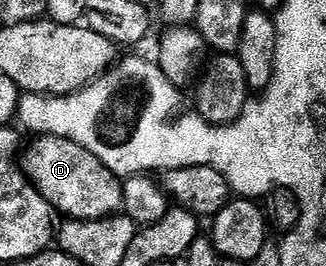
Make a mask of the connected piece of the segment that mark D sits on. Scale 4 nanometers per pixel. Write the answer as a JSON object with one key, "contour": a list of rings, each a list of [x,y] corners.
{"contour":[[[41,135],[33,142],[22,158],[25,174],[59,215],[68,220],[98,220],[112,217],[123,207],[123,183],[98,156],[64,137]]]}

